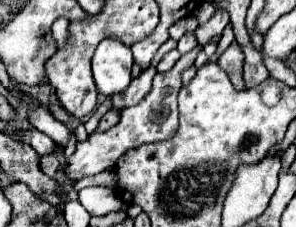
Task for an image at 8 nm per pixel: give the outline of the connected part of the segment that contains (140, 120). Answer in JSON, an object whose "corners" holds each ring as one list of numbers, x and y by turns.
{"corners":[[202,46,194,48,194,52,190,52,190,54,180,56,180,60,174,64,172,70,162,72,162,74,158,72,158,74,154,76,154,82,152,82,150,92,148,92,136,106,124,108,124,110,122,110,122,118,120,118,120,122,118,122,114,128,106,130,104,134,92,134,88,140,78,142,76,152,66,160,66,164,64,164,64,168,62,168,62,170,66,172,66,176,68,176,70,180,78,182,78,180,82,180,84,176,94,176,94,174,100,174,100,172,104,172,104,170,114,168,116,160,118,160,124,152,128,152,128,150,132,150,132,148,138,148,138,146,142,146,142,144,162,142,162,140,172,138,172,136,176,134,176,130,178,130,178,106,176,106,176,98,178,98,178,90,180,90,180,86,182,86,180,74,182,74,182,70,186,70,188,66,194,64,196,54,198,54,200,50,202,50]]}

